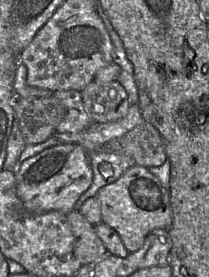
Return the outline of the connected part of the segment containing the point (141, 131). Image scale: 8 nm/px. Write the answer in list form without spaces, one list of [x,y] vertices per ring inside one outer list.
[[[144,120],[119,139],[109,141],[104,146],[105,151],[128,155],[136,165],[146,168],[161,166],[167,160],[159,132]]]

